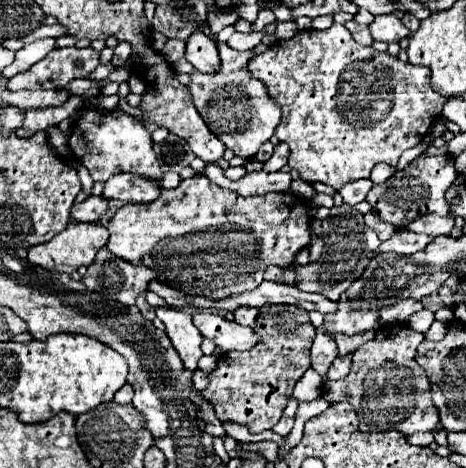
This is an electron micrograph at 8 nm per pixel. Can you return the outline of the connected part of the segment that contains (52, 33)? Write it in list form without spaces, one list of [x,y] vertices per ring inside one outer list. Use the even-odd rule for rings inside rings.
[[[43,25],[41,28],[37,28],[33,32],[29,33],[27,36],[22,38],[24,43],[31,43],[38,39],[48,38],[48,37],[55,37],[58,38],[59,36],[63,36],[67,34],[67,29],[60,25]]]

